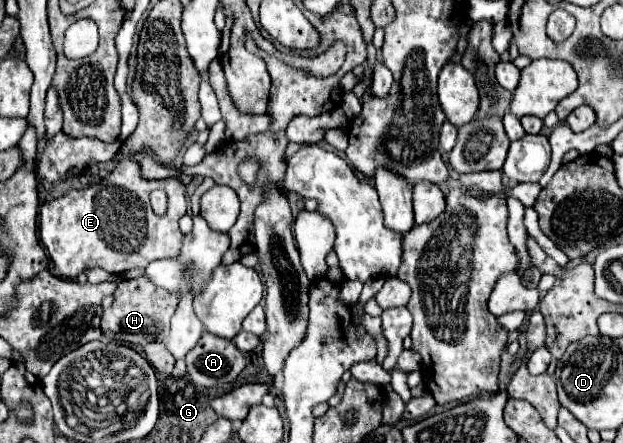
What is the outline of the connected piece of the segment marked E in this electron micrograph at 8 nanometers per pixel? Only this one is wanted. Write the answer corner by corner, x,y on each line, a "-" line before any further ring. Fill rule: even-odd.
125,156
117,162
113,172
103,178
97,184
91,184
81,190
69,190
65,196
49,200
39,210
39,238
53,262
53,266
59,270
65,278
75,278
79,272
85,272
89,268
103,268
111,274
121,274
133,266
145,268
153,260
163,258
177,258
183,242
183,234
179,230
179,218
187,212
185,206
185,188
179,178
167,178
167,180
143,180
139,174
139,164
135,158
-
155,188
167,190
169,196
169,210
165,216
157,216
151,210
149,194

